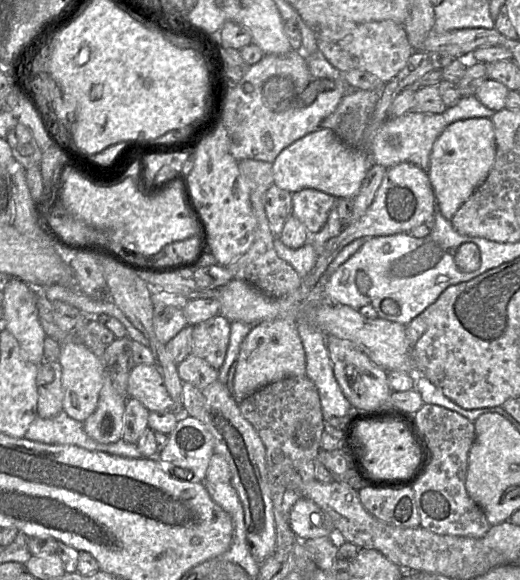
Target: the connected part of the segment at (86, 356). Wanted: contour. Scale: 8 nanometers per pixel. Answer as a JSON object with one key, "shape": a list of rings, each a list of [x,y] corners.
{"shape":[[[79,341],[61,344],[59,363],[62,366],[64,391],[63,410],[73,419],[83,423],[97,408],[105,378],[105,366],[90,349]]]}

